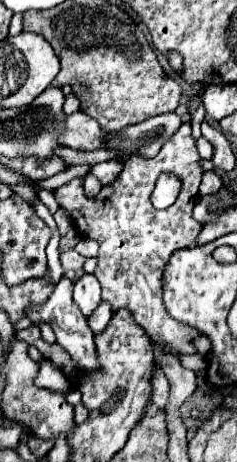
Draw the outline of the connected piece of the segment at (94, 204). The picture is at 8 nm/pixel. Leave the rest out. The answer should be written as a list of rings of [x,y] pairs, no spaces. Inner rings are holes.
[[[183,123],[155,157],[131,157],[117,179],[105,185],[97,197],[85,197],[83,179],[73,179],[71,183],[53,191],[57,203],[69,211],[79,235],[91,237],[101,245],[95,277],[99,279],[103,299],[111,303],[113,313],[119,307],[127,307],[133,313],[135,323],[141,325],[153,341],[163,343],[175,355],[195,353],[191,339],[199,333],[169,317],[165,303],[161,301],[163,269],[177,249],[195,247],[195,237],[201,231],[201,225],[197,225],[197,221],[191,217],[203,173],[199,159],[201,157],[195,149],[195,139],[191,137],[191,123]],[[161,173],[177,175],[181,179],[181,191],[171,207],[159,211],[151,203],[151,193]]]

